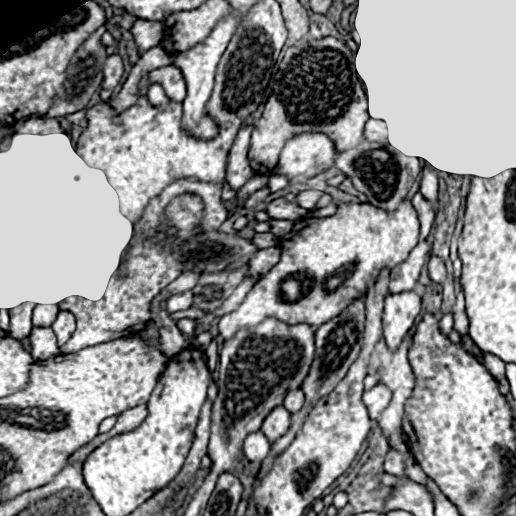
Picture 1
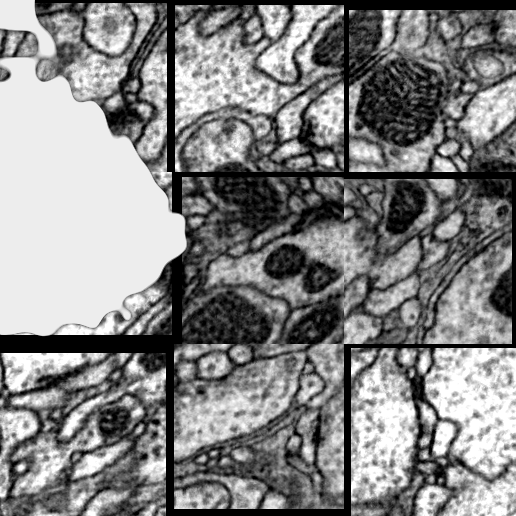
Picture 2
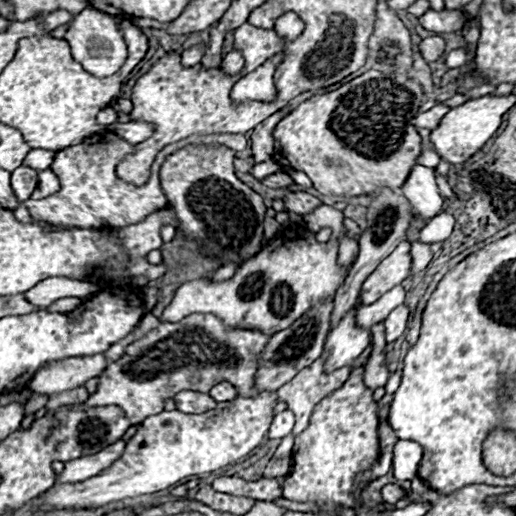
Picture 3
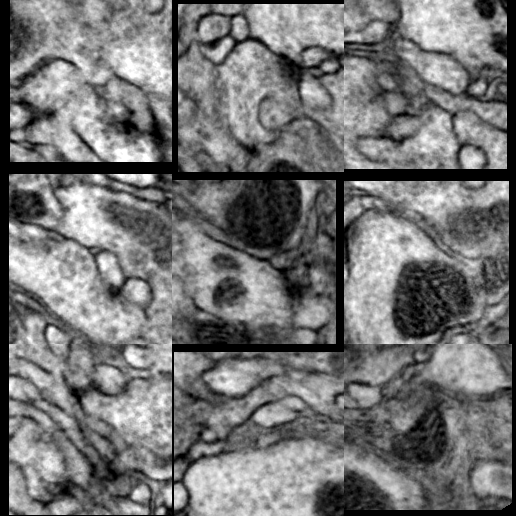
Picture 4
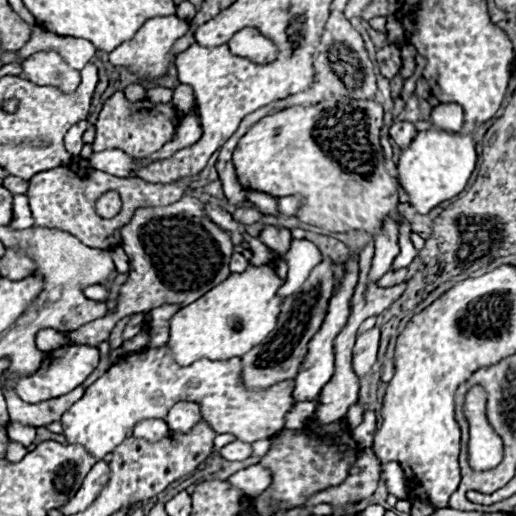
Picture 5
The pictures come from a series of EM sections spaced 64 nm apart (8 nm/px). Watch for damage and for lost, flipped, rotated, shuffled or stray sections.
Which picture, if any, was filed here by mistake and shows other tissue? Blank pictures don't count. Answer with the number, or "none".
none

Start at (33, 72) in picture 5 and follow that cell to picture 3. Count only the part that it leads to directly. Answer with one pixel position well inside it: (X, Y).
(97, 46)

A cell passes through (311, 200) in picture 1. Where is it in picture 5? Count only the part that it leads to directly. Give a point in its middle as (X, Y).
(302, 257)

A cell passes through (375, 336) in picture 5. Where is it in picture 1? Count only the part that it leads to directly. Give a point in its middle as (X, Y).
(437, 270)

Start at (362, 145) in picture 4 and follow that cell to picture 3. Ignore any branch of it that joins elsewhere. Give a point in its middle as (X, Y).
(260, 84)

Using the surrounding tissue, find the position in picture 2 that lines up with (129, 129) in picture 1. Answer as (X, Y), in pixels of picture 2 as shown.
(219, 40)

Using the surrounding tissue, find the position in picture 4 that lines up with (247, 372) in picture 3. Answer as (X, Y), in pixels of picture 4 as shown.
(168, 299)

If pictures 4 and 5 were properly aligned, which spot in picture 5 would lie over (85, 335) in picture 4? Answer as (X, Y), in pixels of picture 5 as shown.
(189, 479)

